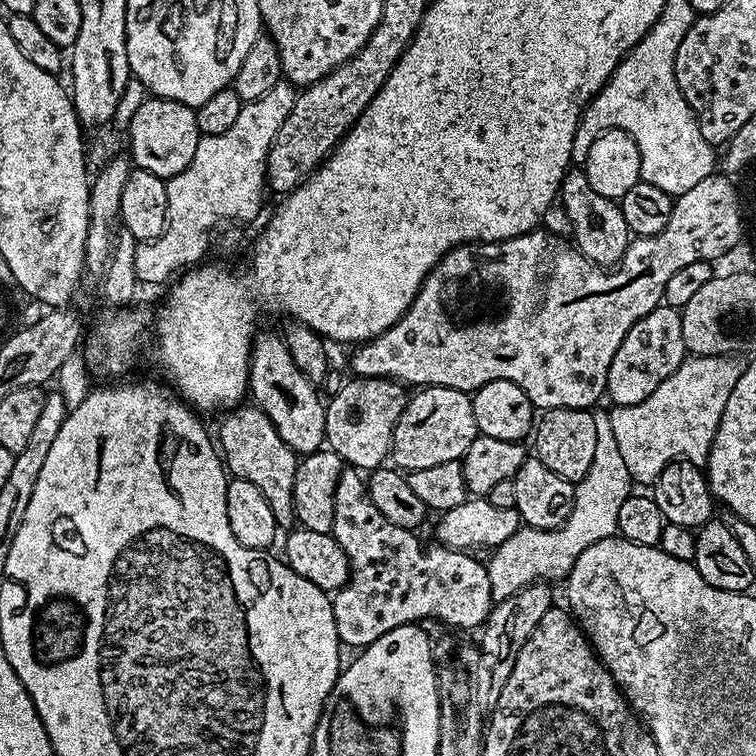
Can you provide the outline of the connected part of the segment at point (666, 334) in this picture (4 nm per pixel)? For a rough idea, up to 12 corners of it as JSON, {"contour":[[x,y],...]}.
{"contour":[[680,315],[630,326],[608,371],[613,405],[650,398],[686,359]]}

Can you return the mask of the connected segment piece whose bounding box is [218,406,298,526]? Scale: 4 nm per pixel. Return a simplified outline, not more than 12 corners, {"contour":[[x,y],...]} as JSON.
{"contour":[[261,408],[220,424],[227,471],[262,490],[277,525],[296,519],[298,463]]}

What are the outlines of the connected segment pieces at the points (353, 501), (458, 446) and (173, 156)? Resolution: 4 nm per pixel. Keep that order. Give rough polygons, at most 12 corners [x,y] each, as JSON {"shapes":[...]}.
{"shapes":[[[345,467],[331,533],[350,573],[331,597],[341,645],[398,626],[476,630],[487,563],[424,552]],[[424,386],[394,426],[405,473],[460,460],[477,434],[469,393]],[[152,96],[128,124],[135,167],[183,177],[196,109]]]}

